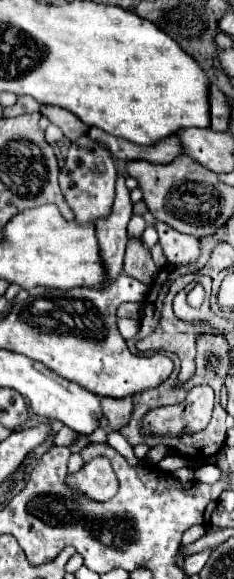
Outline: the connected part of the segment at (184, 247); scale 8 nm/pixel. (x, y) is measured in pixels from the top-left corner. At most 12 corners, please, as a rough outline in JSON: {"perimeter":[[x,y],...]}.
{"perimeter":[[156,221],[170,263],[186,265],[200,253],[196,237]]}

